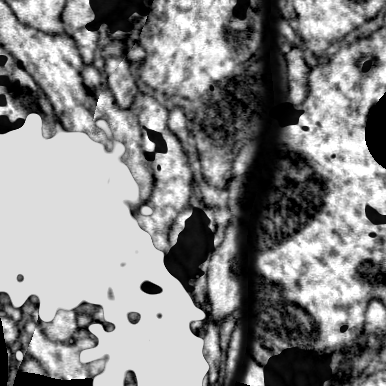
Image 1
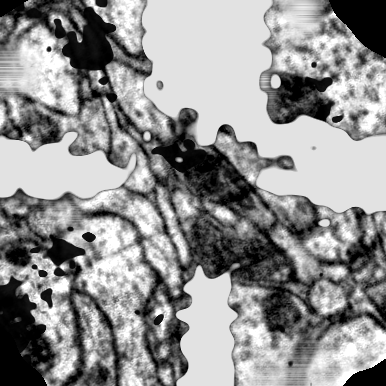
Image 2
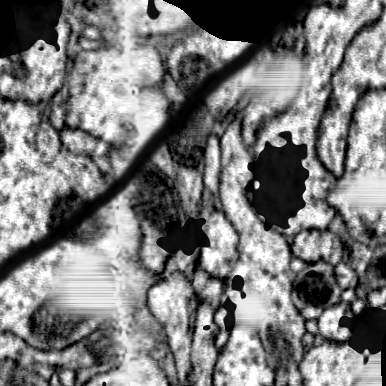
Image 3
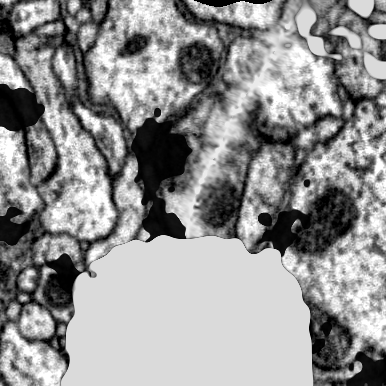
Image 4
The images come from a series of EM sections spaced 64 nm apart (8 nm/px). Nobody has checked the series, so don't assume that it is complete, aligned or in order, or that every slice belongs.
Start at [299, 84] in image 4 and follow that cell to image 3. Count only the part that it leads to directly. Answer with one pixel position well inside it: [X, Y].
[109, 92]

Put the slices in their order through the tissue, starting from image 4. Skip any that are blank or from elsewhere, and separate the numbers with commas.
4, 3, 2, 1

